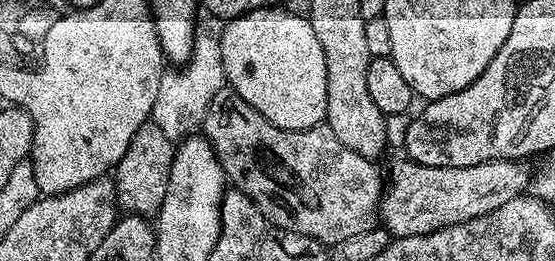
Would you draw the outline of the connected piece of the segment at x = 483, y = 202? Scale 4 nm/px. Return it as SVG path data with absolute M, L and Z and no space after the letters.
M409 159L394 161L385 178L380 221L391 238L428 235L449 225L488 215L527 192L532 169L525 160L503 159L472 167L424 167Z

